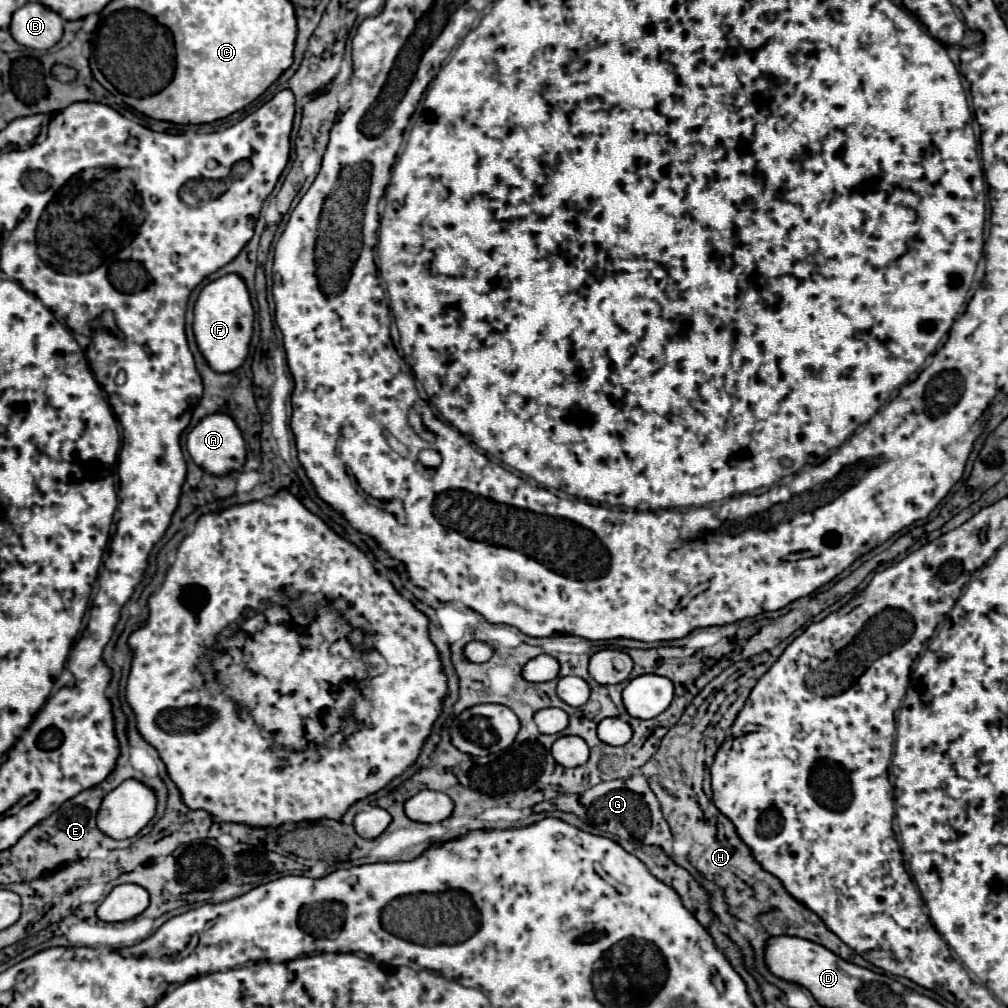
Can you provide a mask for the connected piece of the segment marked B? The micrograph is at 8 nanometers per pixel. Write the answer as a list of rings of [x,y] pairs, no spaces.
[[[26,3],[20,7],[10,23],[14,39],[30,49],[50,49],[62,37],[64,19],[42,3]]]

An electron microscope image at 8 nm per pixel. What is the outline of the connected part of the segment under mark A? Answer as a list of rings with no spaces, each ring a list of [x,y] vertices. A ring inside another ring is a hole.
[[[214,413],[204,417],[190,433],[188,433],[188,441],[186,441],[188,453],[194,459],[194,463],[204,469],[208,475],[228,475],[232,471],[240,471],[246,463],[246,443],[244,437],[240,433],[240,429],[236,427],[234,419],[226,413]]]

